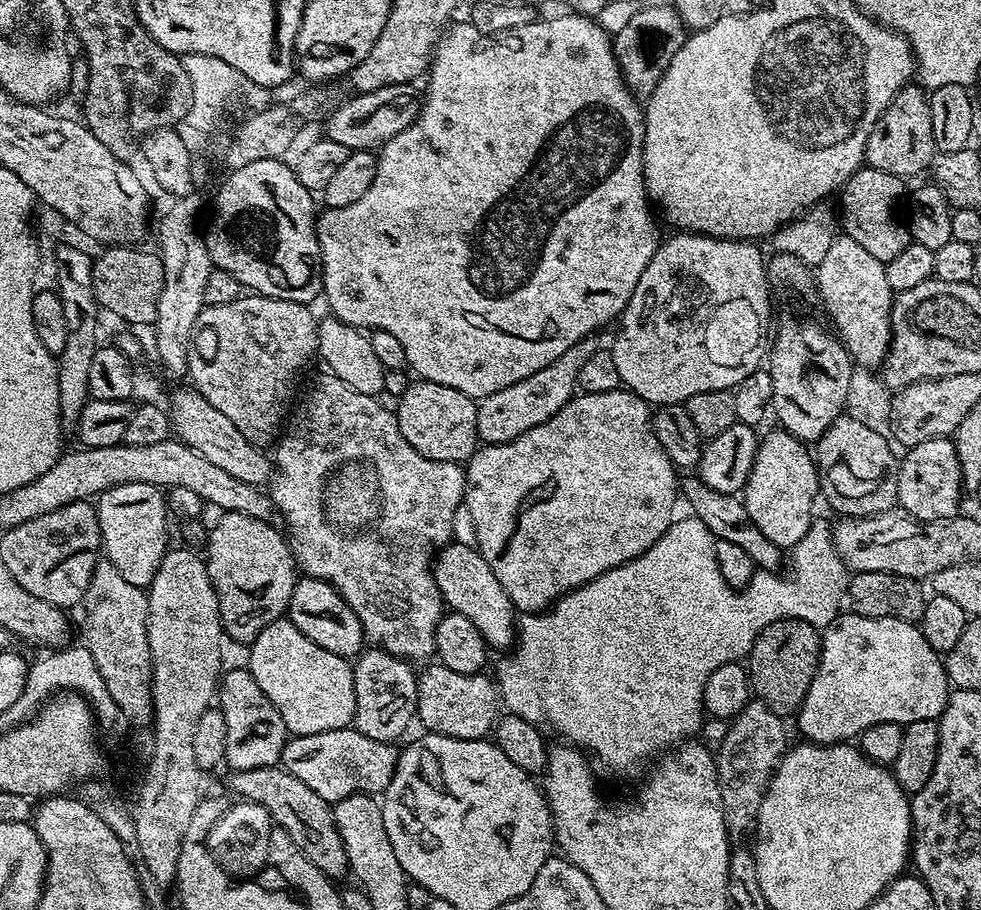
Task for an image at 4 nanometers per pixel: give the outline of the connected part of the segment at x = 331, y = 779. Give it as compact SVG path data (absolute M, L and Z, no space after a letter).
M355 726L326 730L322 734L292 736L285 742L280 755L280 764L294 778L299 778L305 786L310 786L318 798L336 805L342 798L354 794L380 794L390 786L396 773L396 763L400 752L395 743L387 740L366 738Z

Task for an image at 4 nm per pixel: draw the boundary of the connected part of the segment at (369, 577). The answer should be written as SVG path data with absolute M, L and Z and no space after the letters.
M323 375L305 390L300 405L297 408L295 405L291 409L279 433L278 443L275 445L275 448L277 447L276 456L274 452L274 475L270 481L272 507L278 516L284 519L283 527L290 537L292 557L296 560L297 569L303 575L330 582L330 586L338 590L338 594L348 603L350 610L358 614L358 622L362 622L364 639L369 645L381 648L382 651L409 662L431 661L436 650L438 622L446 611L444 599L440 596L436 579L432 573L432 566L436 553L453 539L452 531L456 528L456 511L461 511L464 502L465 469L454 462L431 460L418 454L418 450L414 450L414 446L410 446L410 442L402 438L402 430L396 421L396 413L391 407L383 408L379 404L381 401L375 396L358 394L358 390L350 390L350 386L346 386L346 382L342 382L337 376Z

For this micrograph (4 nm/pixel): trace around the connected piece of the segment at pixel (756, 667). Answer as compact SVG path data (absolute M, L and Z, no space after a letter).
M794 618L770 622L770 626L758 634L746 657L748 683L755 699L782 718L788 718L791 712L792 715L799 713L806 690L810 690L810 682L814 682L818 670L821 639L821 629L810 626L810 622Z

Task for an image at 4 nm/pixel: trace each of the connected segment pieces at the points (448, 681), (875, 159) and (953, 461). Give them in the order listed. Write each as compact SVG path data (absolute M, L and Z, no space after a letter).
M432 662L423 673L419 673L416 682L416 714L415 719L425 724L428 732L436 732L440 736L462 738L463 740L482 740L493 731L498 719L498 688L487 675L458 674L458 670L450 670L446 665Z
M909 82L905 88L896 93L890 106L878 118L874 130L866 138L864 164L877 168L886 174L894 174L901 178L916 176L919 172L927 173L936 155L934 134L930 130L929 93L923 87Z
M930 438L930 442L918 442L918 446L903 454L898 470L899 507L919 520L941 520L957 515L961 511L962 470L958 466L955 439Z

